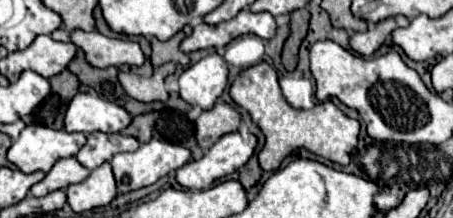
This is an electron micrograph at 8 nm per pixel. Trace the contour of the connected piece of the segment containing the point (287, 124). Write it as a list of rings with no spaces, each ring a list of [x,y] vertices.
[[[259,63],[249,69],[239,71],[229,89],[231,99],[247,109],[253,123],[265,135],[265,147],[259,153],[259,165],[263,171],[277,171],[283,159],[295,149],[307,149],[323,159],[329,159],[339,165],[347,165],[351,161],[351,151],[357,147],[359,137],[359,121],[343,115],[331,101],[317,103],[313,109],[293,109],[285,97],[281,95],[277,73],[271,65]]]

